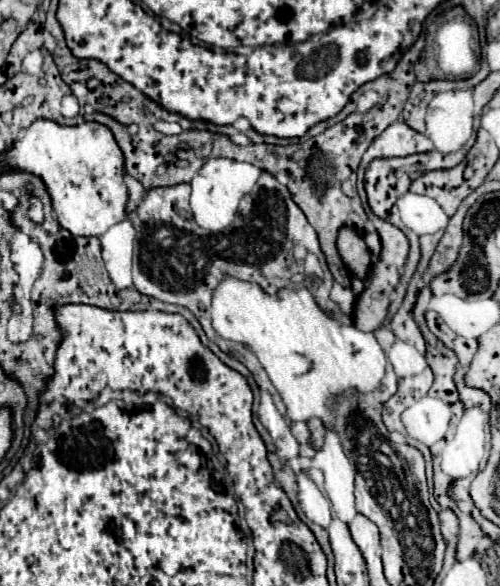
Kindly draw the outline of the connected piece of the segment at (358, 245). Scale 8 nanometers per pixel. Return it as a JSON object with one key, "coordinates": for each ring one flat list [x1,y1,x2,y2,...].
{"coordinates":[[343,226,343,230,339,230,337,250,349,272,359,280,365,280,371,270,371,254,355,228]]}

